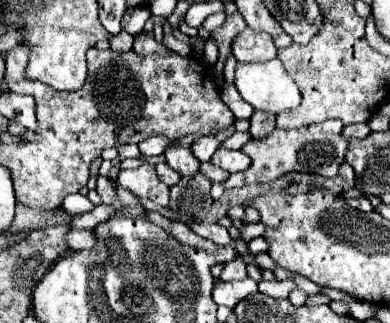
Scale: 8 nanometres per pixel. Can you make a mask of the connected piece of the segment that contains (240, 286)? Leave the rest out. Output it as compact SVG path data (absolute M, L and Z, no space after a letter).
M243 279L243 281L233 281L233 283L223 283L213 289L213 301L217 305L225 305L221 301L229 301L227 307L235 307L237 301L241 301L245 295L257 293L257 281L253 279Z

